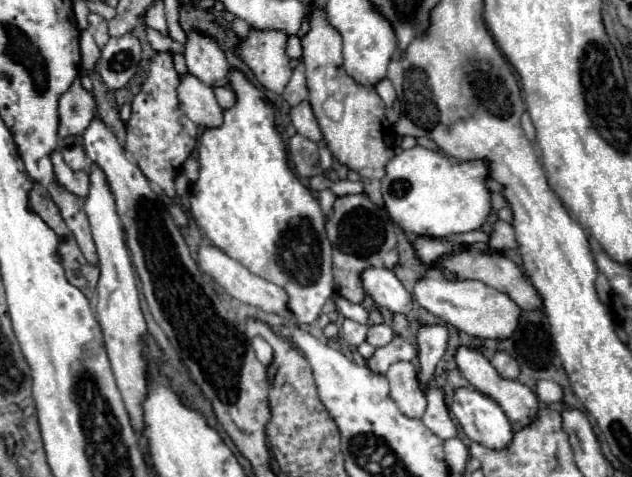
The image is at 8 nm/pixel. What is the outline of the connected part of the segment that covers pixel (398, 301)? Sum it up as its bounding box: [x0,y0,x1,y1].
[361,268,411,314]

